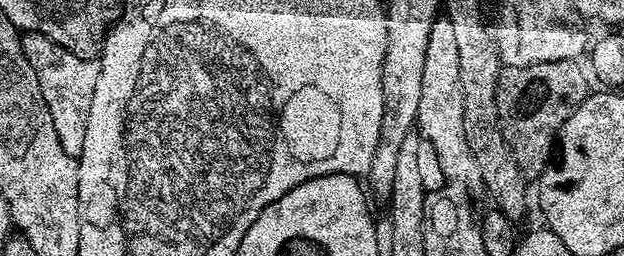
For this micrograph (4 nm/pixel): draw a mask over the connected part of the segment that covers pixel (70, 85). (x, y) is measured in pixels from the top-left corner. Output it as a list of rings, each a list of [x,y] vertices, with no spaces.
[[[26,31],[21,37],[21,48],[25,52],[25,60],[37,72],[37,84],[41,84],[41,96],[45,96],[45,104],[49,108],[49,116],[53,116],[53,128],[57,128],[57,140],[61,140],[61,148],[69,152],[69,156],[78,159],[85,148],[85,128],[89,120],[89,108],[93,104],[93,91],[97,89],[99,64],[94,58],[82,58],[49,40],[47,34]]]

